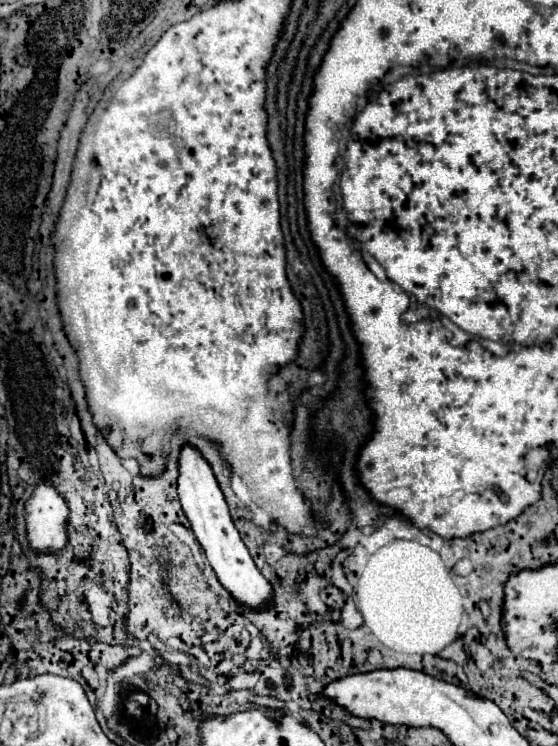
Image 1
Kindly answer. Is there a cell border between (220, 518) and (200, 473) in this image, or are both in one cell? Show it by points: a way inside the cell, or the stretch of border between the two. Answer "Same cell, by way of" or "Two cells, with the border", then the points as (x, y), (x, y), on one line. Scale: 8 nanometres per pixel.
Same cell, by way of (212, 524)

